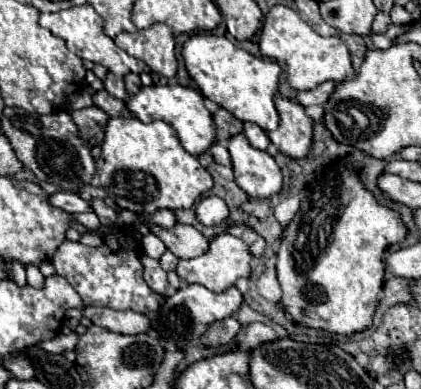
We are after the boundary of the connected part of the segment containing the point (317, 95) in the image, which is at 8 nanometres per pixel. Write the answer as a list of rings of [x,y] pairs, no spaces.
[[[324,81],[324,83],[320,83],[318,87],[314,87],[314,89],[310,89],[310,91],[298,93],[296,101],[302,103],[304,107],[310,107],[310,105],[324,105],[324,103],[328,101],[332,89],[334,89],[334,83],[332,83],[332,81]]]

